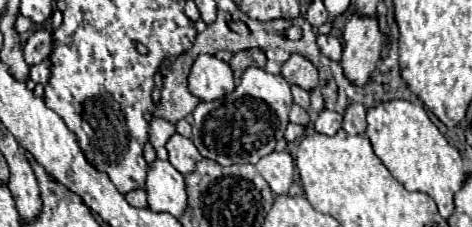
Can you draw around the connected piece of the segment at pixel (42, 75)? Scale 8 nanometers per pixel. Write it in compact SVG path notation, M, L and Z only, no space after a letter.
M48 61L46 63L40 63L40 65L34 65L30 69L30 79L34 83L42 83L44 85L48 81Z

